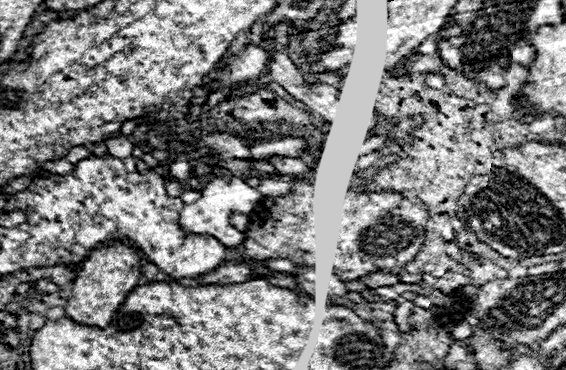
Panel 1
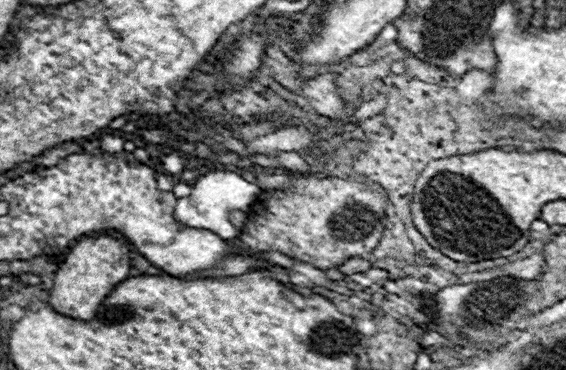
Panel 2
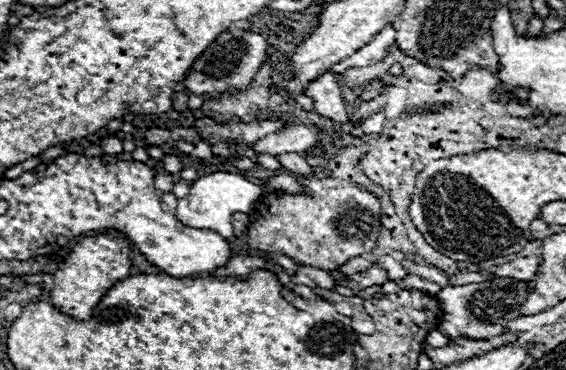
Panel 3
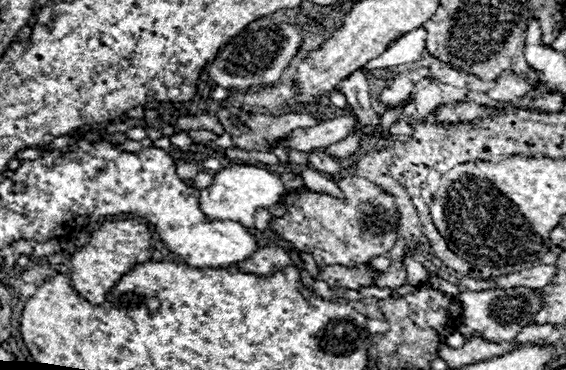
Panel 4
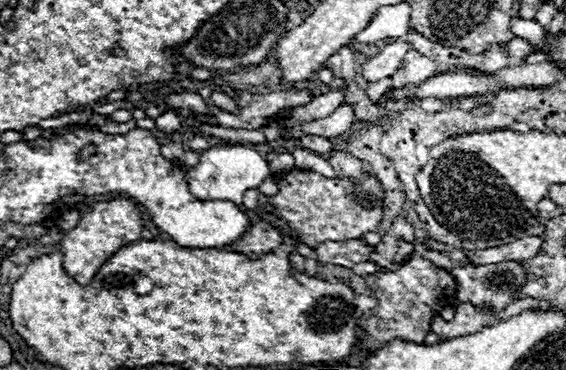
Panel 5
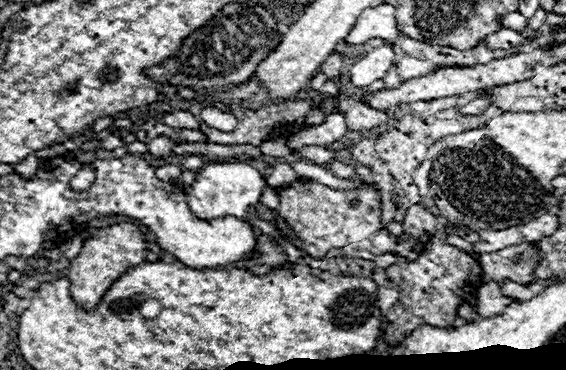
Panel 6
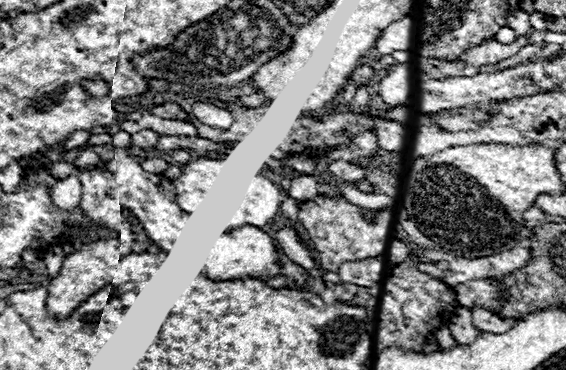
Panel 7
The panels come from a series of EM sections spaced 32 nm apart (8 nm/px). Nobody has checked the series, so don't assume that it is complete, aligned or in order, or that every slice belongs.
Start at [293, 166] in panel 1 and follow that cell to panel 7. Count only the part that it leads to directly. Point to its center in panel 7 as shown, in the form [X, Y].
[351, 174]

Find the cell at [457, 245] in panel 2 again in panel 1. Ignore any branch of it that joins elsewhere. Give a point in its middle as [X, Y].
[524, 204]

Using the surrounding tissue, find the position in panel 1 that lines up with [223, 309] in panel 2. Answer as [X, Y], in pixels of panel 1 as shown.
[226, 315]

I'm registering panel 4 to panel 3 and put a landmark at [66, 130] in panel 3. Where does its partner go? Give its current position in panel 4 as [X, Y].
[93, 114]

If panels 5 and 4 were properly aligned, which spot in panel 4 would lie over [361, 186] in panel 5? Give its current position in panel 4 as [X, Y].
[373, 210]

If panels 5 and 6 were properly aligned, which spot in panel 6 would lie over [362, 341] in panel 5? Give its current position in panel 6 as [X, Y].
[390, 332]

